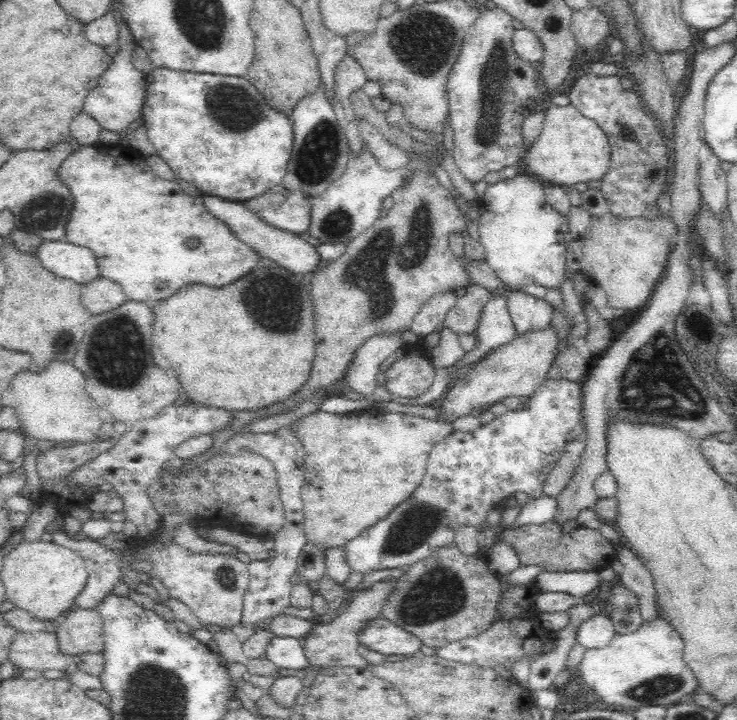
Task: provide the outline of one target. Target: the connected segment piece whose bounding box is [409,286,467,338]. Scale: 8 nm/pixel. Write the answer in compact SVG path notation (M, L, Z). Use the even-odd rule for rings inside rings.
M456 286L456 288L440 291L432 298L428 298L428 302L424 302L420 306L420 312L412 318L409 330L414 332L416 336L423 338L431 332L436 332L448 310L456 304L456 299L460 298L466 291L466 286Z

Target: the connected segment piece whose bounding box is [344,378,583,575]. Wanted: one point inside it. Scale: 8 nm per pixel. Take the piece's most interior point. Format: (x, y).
(468, 474)

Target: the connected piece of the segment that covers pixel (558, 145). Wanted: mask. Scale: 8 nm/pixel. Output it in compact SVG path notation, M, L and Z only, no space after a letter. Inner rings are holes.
M550 103L545 110L540 136L520 158L517 171L534 175L542 182L573 187L578 182L601 180L608 172L611 148L597 122L586 118L571 104L556 106Z

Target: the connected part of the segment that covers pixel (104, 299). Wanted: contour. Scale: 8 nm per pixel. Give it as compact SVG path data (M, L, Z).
M96 277L81 284L81 303L89 315L99 315L114 310L128 300L118 282L109 278Z

